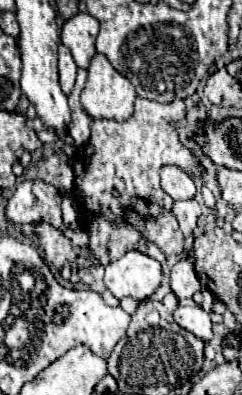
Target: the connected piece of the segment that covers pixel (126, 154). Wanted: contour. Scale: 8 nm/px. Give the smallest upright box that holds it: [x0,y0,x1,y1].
[71,98,205,256]

